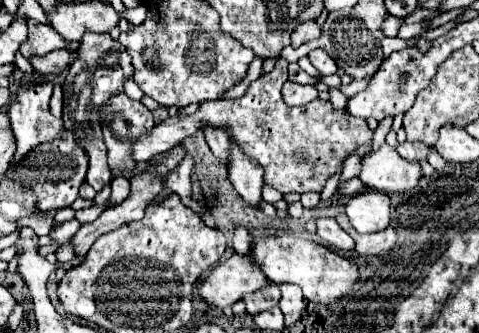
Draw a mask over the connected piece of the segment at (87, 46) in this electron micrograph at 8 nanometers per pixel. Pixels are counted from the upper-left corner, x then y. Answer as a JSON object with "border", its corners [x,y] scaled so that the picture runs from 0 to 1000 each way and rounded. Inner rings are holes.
{"border":[[[177,96],[169,114],[169,138],[161,150],[157,180],[148,186],[136,252],[132,252],[132,378],[148,390],[165,432],[177,444],[186,468],[186,517],[182,517],[182,553],[190,553],[198,571],[211,571],[232,547],[232,517],[223,492],[223,444],[215,432],[211,372],[203,366],[203,342],[215,306],[223,306],[236,282],[257,270],[257,246],[265,228],[278,228],[278,192],[273,168],[261,156],[261,144],[240,126],[223,96]]]}

